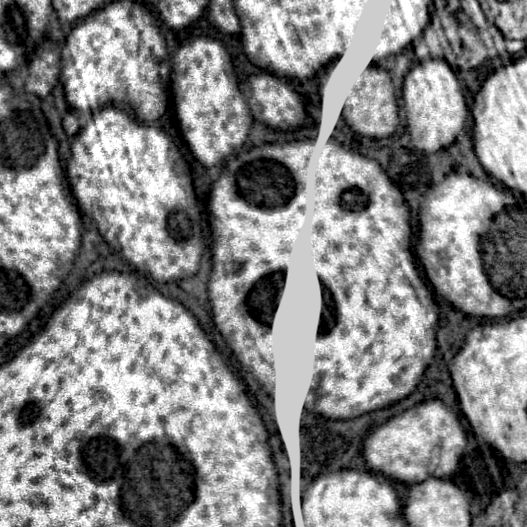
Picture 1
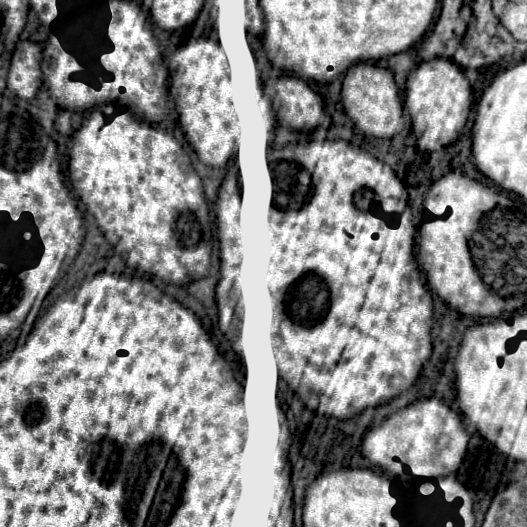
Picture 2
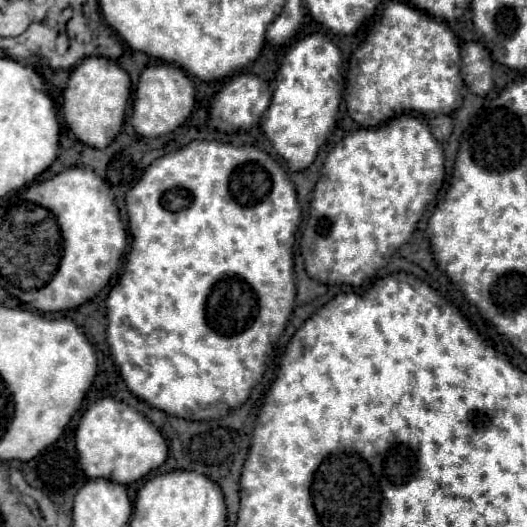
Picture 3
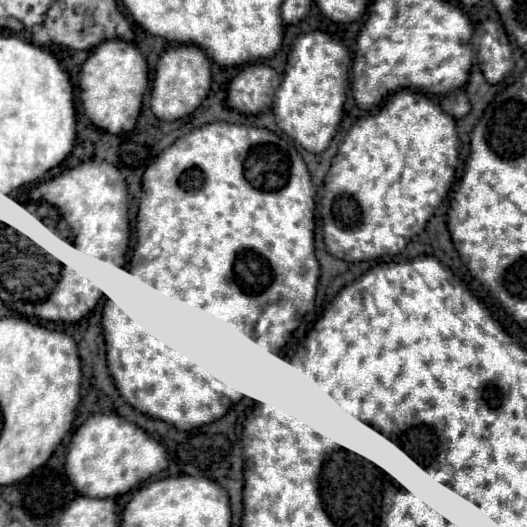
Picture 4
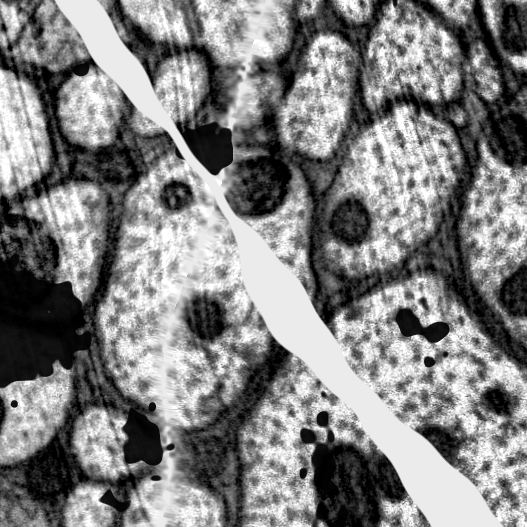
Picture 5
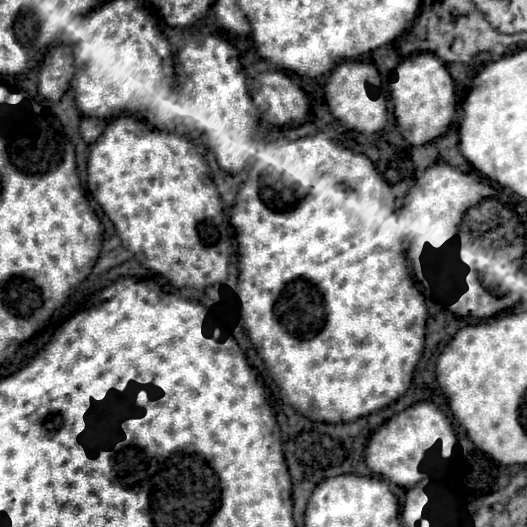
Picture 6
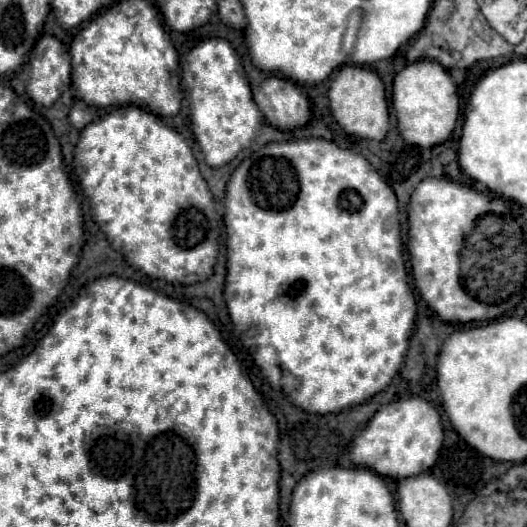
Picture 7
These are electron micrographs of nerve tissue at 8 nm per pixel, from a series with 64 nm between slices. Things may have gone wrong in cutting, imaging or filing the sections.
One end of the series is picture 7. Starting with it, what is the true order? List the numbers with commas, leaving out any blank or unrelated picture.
7, 5, 4, 2, 1, 6, 3

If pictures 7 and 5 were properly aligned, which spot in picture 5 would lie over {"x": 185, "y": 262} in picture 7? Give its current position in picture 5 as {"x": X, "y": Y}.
{"x": 355, "y": 256}

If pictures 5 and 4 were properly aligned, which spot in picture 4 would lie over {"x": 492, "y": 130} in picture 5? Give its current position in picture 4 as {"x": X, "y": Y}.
{"x": 491, "y": 119}

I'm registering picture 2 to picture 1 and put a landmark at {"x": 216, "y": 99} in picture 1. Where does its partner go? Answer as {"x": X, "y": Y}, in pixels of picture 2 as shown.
{"x": 219, "y": 101}

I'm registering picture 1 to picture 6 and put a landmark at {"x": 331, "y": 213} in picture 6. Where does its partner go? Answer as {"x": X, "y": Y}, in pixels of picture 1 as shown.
{"x": 326, "y": 211}

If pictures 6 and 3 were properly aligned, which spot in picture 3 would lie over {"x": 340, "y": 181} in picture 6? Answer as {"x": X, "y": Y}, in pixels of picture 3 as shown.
{"x": 178, "y": 183}

